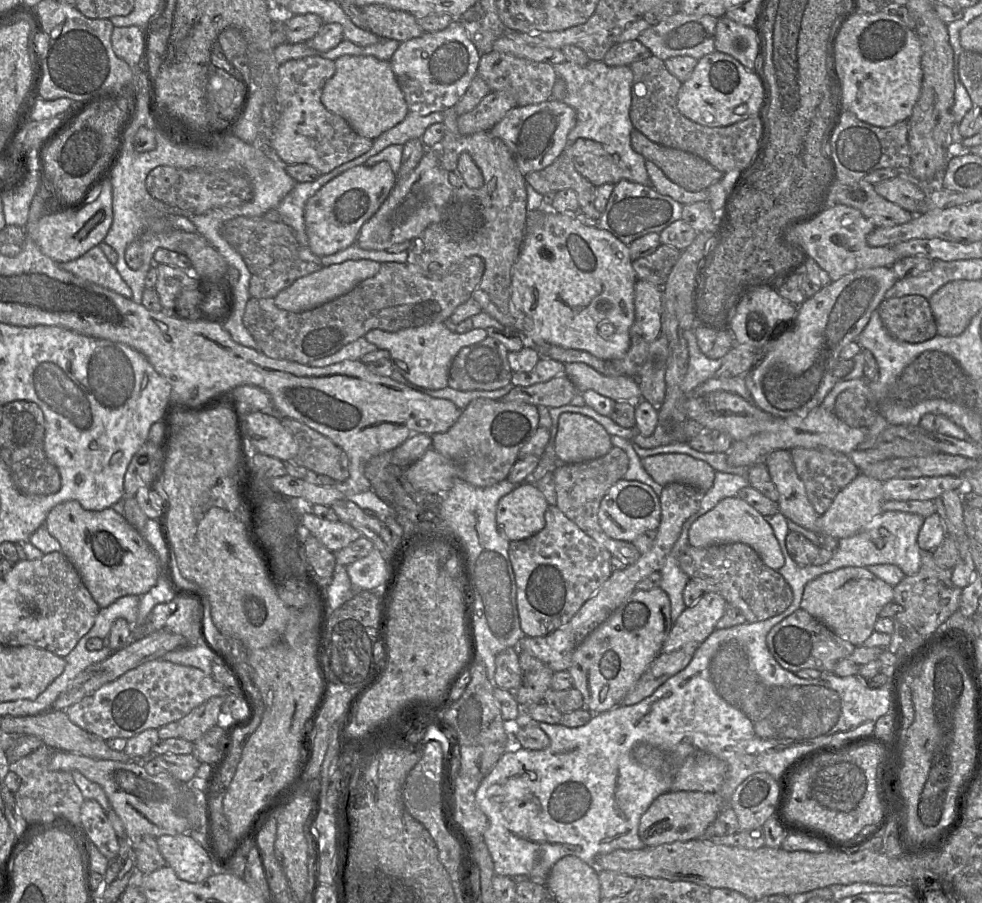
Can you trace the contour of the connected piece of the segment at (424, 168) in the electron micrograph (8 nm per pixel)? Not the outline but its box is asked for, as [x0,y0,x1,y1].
[355,148,452,251]

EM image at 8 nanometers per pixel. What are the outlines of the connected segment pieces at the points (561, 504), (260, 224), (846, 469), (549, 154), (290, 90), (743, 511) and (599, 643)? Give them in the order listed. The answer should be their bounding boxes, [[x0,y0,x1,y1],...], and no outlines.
[[554,447,641,566],[221,216,323,298],[790,447,860,516],[489,100,576,175],[271,56,373,174],[688,496,784,571],[568,587,672,714]]

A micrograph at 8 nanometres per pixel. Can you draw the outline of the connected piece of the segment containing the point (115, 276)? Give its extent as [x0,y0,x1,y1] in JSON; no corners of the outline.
[58,245,132,298]

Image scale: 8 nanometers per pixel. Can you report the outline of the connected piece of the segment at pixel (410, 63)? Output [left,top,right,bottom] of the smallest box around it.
[390,19,481,116]

